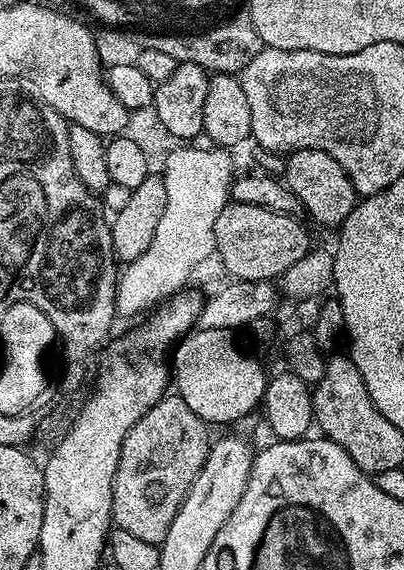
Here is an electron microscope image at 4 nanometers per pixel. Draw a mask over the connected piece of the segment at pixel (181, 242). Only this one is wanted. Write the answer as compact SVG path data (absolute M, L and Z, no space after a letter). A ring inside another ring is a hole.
M178 146L165 158L162 175L166 186L166 210L159 219L150 246L136 260L125 263L119 273L116 281L117 317L134 316L167 301L189 283L191 271L198 262L213 256L212 224L230 201L234 179L232 155L231 151L219 146L214 150Z

